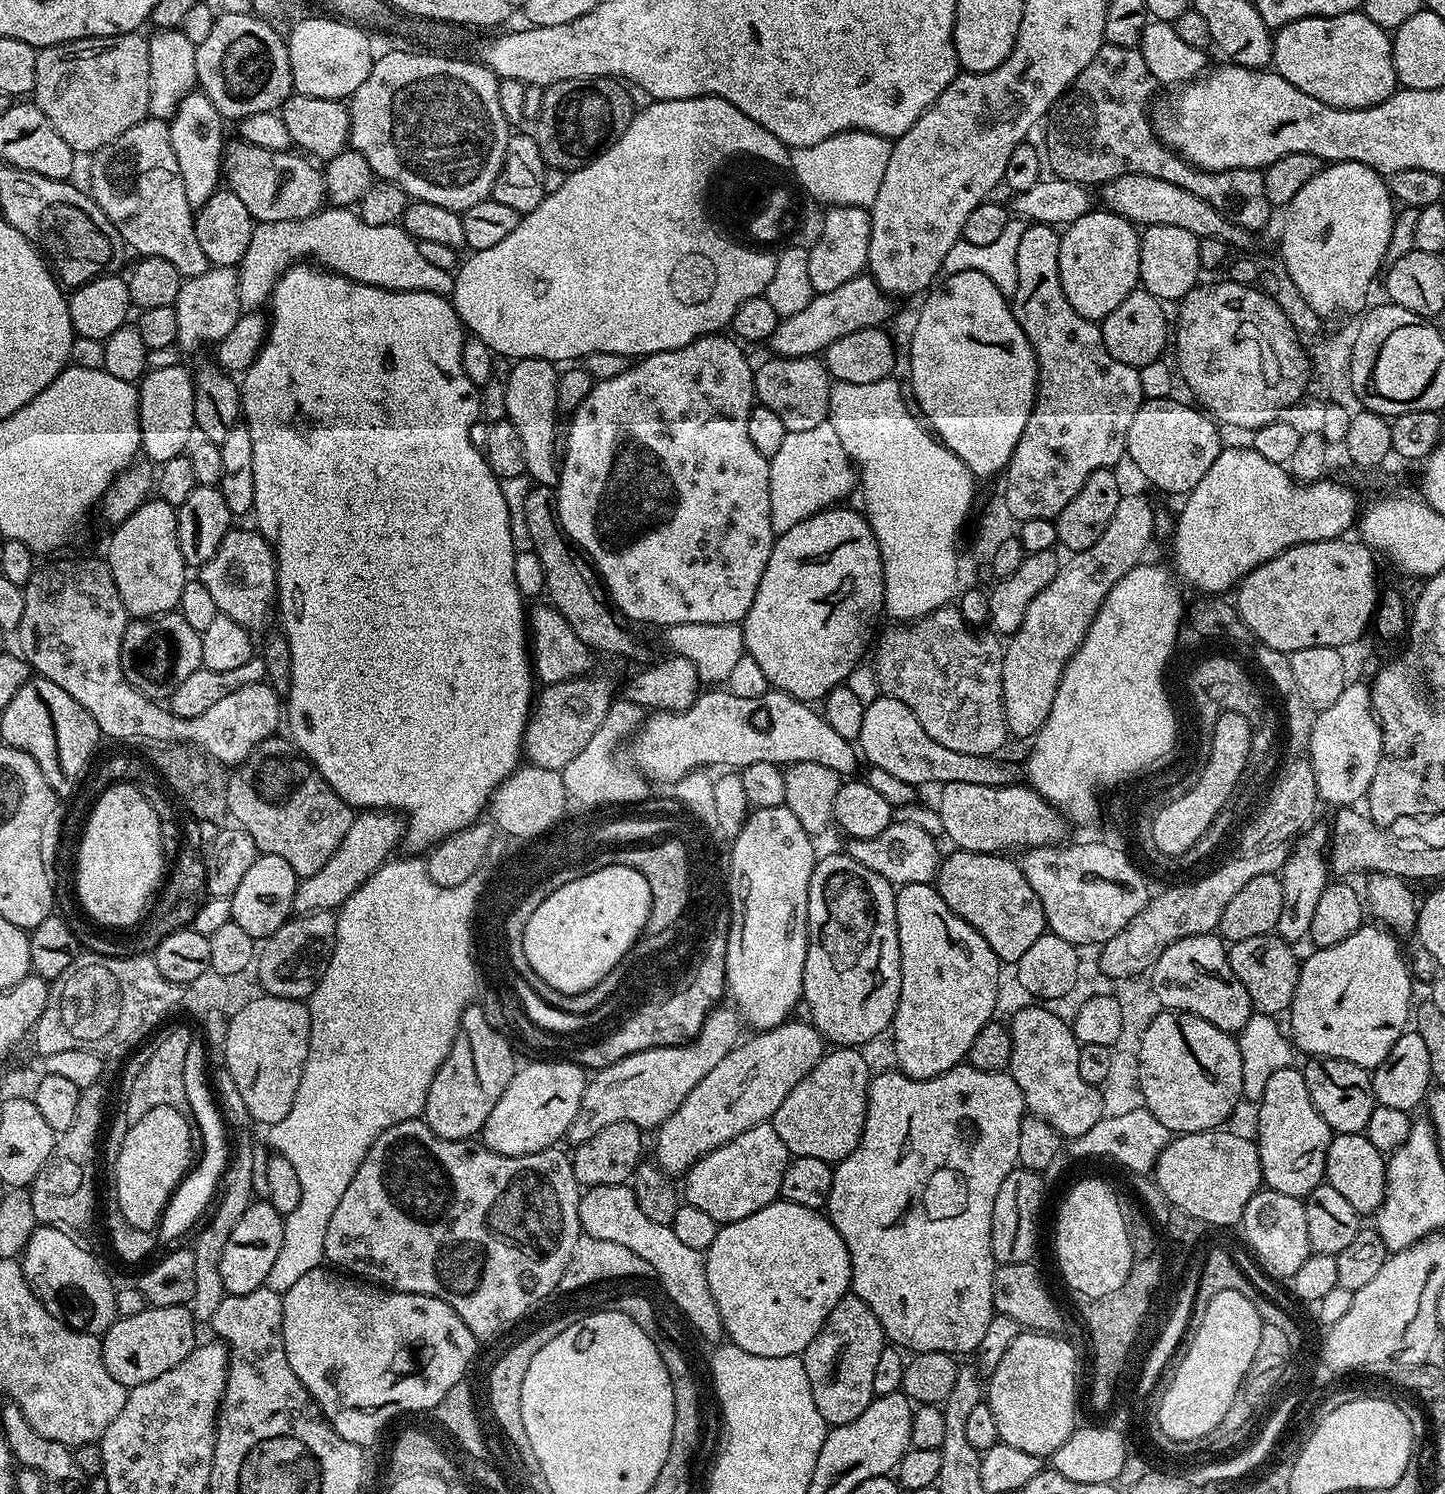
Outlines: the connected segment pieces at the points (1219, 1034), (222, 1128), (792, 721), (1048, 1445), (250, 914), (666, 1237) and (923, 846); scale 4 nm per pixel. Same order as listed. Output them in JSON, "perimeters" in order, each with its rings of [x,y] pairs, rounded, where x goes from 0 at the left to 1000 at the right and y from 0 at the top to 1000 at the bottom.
{"perimeters":[[[[805,676],[793,687],[792,691],[789,691],[789,727],[792,733],[792,740],[796,746],[799,746],[799,748],[801,748],[801,751],[804,751],[804,754],[808,755],[809,758],[819,759],[821,758],[838,758],[844,756],[845,753],[849,750],[852,744],[860,734],[860,722],[858,721],[857,712],[853,711],[850,713],[848,710],[844,710],[844,707],[857,707],[857,700],[856,697],[853,695],[848,695],[848,692],[843,687],[836,685],[832,681],[829,681],[823,677],[815,677],[813,676]]],[[[134,692],[131,696],[131,702],[129,703],[128,716],[126,716],[126,722],[128,726],[129,735],[131,738],[131,748],[140,763],[140,772],[137,774],[136,778],[128,787],[121,799],[113,809],[113,815],[109,820],[108,825],[111,832],[118,831],[120,829],[129,825],[138,815],[142,813],[141,810],[147,805],[147,801],[151,797],[152,789],[154,788],[155,782],[159,776],[159,766],[156,763],[158,757],[154,745],[152,744],[152,738],[149,735],[149,730],[146,727],[145,718],[143,716],[143,703],[144,703],[142,695]]],[[[487,462],[484,464],[482,469],[480,470],[476,475],[473,475],[471,477],[461,477],[461,476],[452,476],[451,479],[445,483],[442,488],[442,492],[439,493],[440,499],[437,501],[437,505],[436,503],[436,509],[438,512],[442,515],[444,519],[448,521],[449,523],[453,523],[453,522],[457,522],[460,526],[464,525],[466,523],[471,522],[476,517],[481,517],[482,515],[487,515],[491,513],[489,511],[502,511],[504,514],[507,515],[511,515],[519,513],[522,510],[536,510],[540,513],[545,513],[546,511],[552,511],[552,510],[566,510],[566,513],[574,513],[574,515],[581,517],[582,520],[587,521],[590,519],[590,517],[592,514],[592,507],[594,509],[594,501],[590,496],[583,494],[582,492],[577,489],[576,486],[574,486],[570,479],[565,477],[561,471],[550,469],[549,466],[545,466],[543,463],[538,463],[536,462],[531,462],[529,466],[509,466],[507,463],[498,463],[501,462]]],[[[707,890],[696,906],[693,906],[693,912],[683,922],[682,939],[691,954],[691,966],[725,976],[745,958],[746,902],[735,895],[727,892]]],[[[178,572],[176,580],[173,580],[172,584],[167,587],[165,596],[160,600],[160,618],[167,620],[170,625],[176,628],[189,627],[196,618],[203,612],[202,604],[205,598],[206,587],[194,573]]],[[[435,793],[411,794],[401,802],[401,824],[408,829],[417,829],[417,831],[428,831],[447,842],[451,848],[451,854],[457,856],[460,865],[468,872],[468,876],[490,897],[502,896],[501,886],[497,880],[494,866],[491,866],[491,858],[489,858],[487,841],[483,837],[478,837],[466,826],[465,821],[450,818],[440,804]]],[[[618,550],[605,561],[588,562],[586,564],[586,573],[599,580],[599,582],[605,582],[605,585],[613,588],[618,593],[645,592],[651,583],[652,570],[648,566],[647,561],[637,552]]]]}

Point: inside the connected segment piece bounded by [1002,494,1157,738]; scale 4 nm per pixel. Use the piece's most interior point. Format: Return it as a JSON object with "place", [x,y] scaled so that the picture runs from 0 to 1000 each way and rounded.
{"place":[731,416]}

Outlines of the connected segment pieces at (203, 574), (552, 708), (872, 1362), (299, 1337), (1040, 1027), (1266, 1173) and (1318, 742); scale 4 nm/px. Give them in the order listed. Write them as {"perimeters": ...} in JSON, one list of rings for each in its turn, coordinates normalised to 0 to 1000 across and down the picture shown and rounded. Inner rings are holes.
{"perimeters":[[[[165,352],[161,353],[154,360],[154,365],[138,381],[137,388],[145,395],[148,406],[153,412],[158,412],[162,416],[175,424],[180,423],[185,418],[185,412],[189,412],[190,405],[192,402],[191,396],[191,371],[185,365],[183,359],[179,355],[171,356]]],[[[411,452],[397,453],[396,455],[388,456],[385,458],[381,458],[373,461],[368,476],[365,478],[365,485],[363,487],[363,500],[361,501],[362,505],[365,508],[366,506],[368,508],[366,509],[370,513],[390,515],[393,510],[397,509],[400,505],[403,504],[403,502],[406,501],[408,494],[410,494],[411,491],[414,490],[414,487],[417,486],[425,469],[425,465],[424,465],[424,458],[419,453]]],[[[591,866],[583,867],[580,871],[580,874],[577,874],[577,877],[574,877],[574,882],[572,882],[569,890],[566,890],[563,898],[561,898],[561,901],[558,901],[558,904],[555,906],[558,920],[561,922],[561,930],[563,933],[563,941],[566,941],[566,946],[569,946],[569,949],[574,954],[591,952],[594,949],[594,946],[597,946],[597,944],[599,944],[599,941],[602,941],[602,938],[605,936],[603,934],[605,916],[612,901],[613,895],[610,888],[608,885],[605,877],[602,877],[602,874],[599,874],[599,871],[597,871],[597,869],[594,869]]],[[[222,847],[206,855],[195,869],[195,896],[201,917],[206,920],[233,959],[250,968],[259,966],[263,955],[276,945],[296,946],[301,942],[313,928],[322,923],[321,918],[329,908],[329,894],[302,867],[269,863]]],[[[727,674],[706,675],[699,682],[700,705],[697,717],[707,730],[709,741],[713,746],[721,748],[734,758],[734,761],[744,762],[752,759],[754,754],[764,749],[762,729],[749,724],[746,719],[747,697],[738,682],[730,680]]],[[[899,714],[882,717],[873,731],[869,762],[872,770],[872,786],[874,792],[884,799],[903,801],[916,790],[918,772],[923,760],[922,754],[912,746],[904,730],[904,722]]],[[[934,456],[926,467],[926,470],[920,474],[914,474],[911,477],[909,489],[907,491],[904,508],[907,509],[909,521],[911,521],[911,531],[916,538],[924,539],[938,539],[946,533],[948,523],[951,523],[951,515],[954,515],[954,507],[956,507],[956,489],[952,483],[949,474],[949,464],[947,459]]]]}

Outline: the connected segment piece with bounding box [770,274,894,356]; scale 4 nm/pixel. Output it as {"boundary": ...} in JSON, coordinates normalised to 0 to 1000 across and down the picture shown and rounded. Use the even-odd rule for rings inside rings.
{"boundary":[[[592,185],[578,194],[563,197],[561,203],[552,207],[552,210],[542,212],[534,224],[534,235],[538,238],[565,238],[570,236],[574,229],[580,229],[583,224],[614,218],[614,214],[617,212],[617,203],[618,199],[608,192],[603,185]]]}

